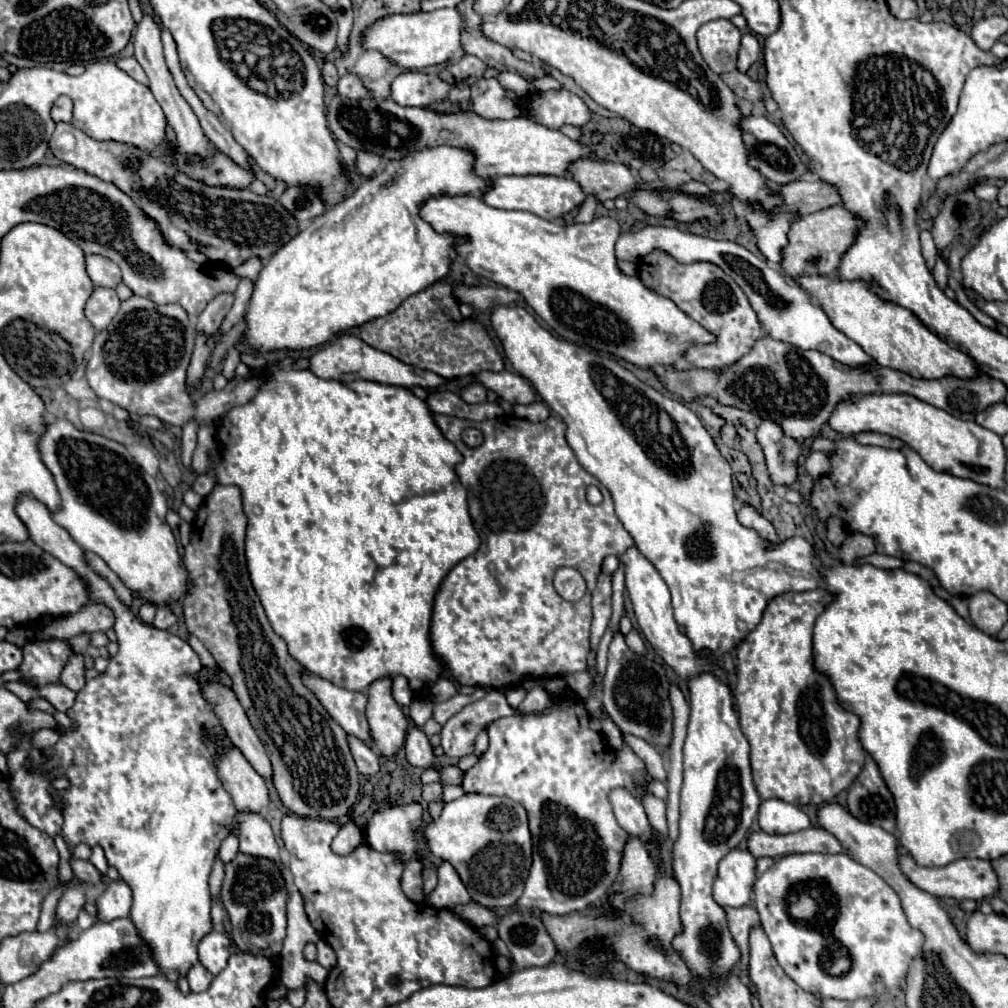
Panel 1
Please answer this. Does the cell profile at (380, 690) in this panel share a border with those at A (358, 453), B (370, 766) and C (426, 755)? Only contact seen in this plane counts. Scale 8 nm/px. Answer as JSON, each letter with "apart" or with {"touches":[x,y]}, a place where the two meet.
{"A":{"touches":[378,679]},"B":{"touches":[376,750]},"C":{"touches":[405,737]}}

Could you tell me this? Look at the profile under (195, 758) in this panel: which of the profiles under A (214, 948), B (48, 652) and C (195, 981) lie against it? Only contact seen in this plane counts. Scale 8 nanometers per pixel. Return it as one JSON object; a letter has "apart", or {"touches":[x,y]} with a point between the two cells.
{"A":{"touches":[199,942]},"B":{"touches":[51,639]},"C":{"touches":[190,967]}}

